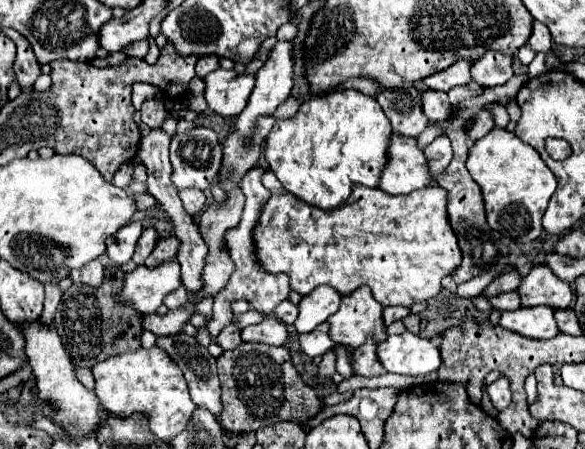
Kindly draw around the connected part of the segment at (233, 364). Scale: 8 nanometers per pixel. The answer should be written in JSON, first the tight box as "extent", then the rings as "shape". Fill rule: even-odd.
{"extent":[218,343,322,433],"shape":[[[240,343],[232,351],[224,351],[218,357],[218,377],[222,383],[222,399],[226,409],[218,423],[224,429],[238,433],[256,431],[278,421],[304,421],[322,409],[320,399],[314,391],[308,391],[308,385],[296,373],[296,367],[290,361],[288,347],[264,345],[264,343]],[[298,385],[298,393],[286,393],[288,387]]]}

